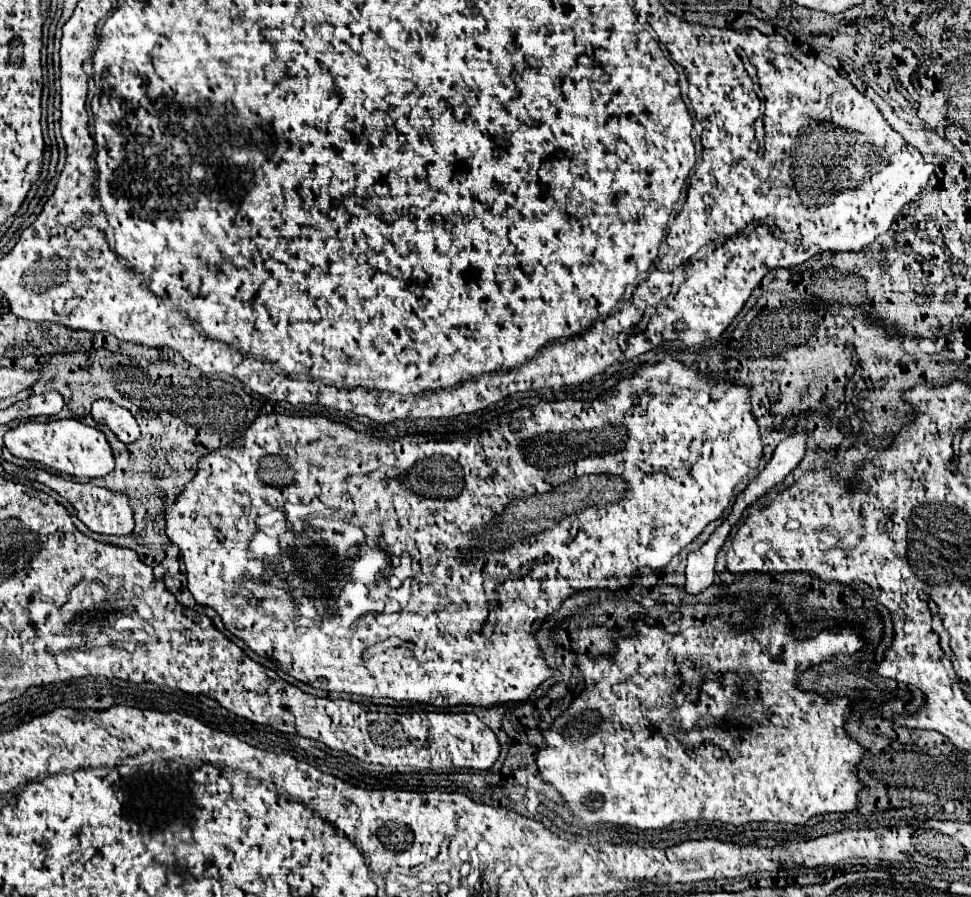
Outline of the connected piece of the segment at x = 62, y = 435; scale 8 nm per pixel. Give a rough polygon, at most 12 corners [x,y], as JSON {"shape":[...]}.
{"shape":[[77,419],[21,423],[11,455],[93,479],[115,467],[105,435]]}

